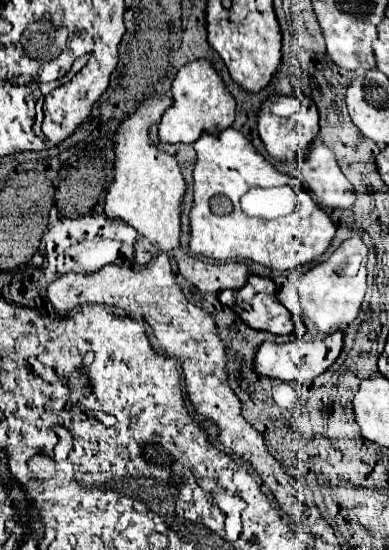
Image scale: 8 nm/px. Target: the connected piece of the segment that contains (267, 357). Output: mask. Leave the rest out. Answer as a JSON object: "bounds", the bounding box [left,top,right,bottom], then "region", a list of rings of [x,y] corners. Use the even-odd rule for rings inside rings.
{"bounds":[253,332,343,382],"region":[[[341,332],[329,334],[323,340],[313,340],[313,342],[307,342],[307,340],[293,340],[287,344],[263,342],[263,344],[259,344],[259,348],[253,356],[253,368],[257,374],[269,376],[269,378],[279,378],[279,380],[287,380],[287,382],[305,382],[305,380],[313,380],[315,376],[325,372],[335,362],[341,348],[343,348]],[[321,354],[327,354],[327,356],[321,356]]]}

